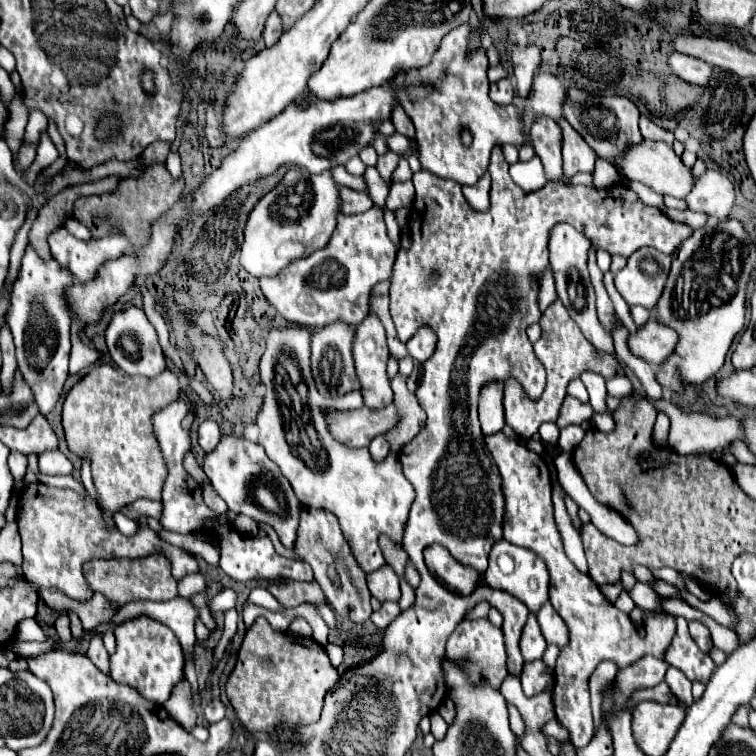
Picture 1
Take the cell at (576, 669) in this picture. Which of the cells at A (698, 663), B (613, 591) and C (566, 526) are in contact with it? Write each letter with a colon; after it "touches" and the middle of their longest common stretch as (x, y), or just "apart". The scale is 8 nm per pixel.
A: touches (672, 639)
B: touches (604, 596)
C: touches (561, 536)

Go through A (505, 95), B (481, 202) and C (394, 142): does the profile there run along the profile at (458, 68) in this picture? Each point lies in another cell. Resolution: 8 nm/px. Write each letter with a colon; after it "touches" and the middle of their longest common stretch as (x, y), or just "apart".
A: touches (493, 100)
B: touches (476, 181)
C: touches (417, 145)

